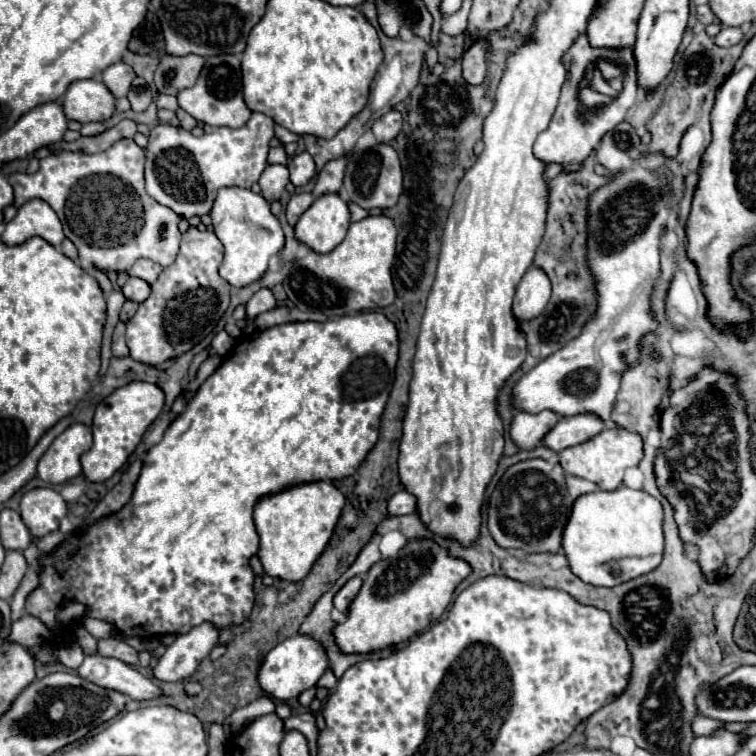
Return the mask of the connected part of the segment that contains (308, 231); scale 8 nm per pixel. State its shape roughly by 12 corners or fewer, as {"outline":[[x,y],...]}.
{"outline":[[322,195],[294,225],[314,253],[330,253],[350,225],[348,203]]}

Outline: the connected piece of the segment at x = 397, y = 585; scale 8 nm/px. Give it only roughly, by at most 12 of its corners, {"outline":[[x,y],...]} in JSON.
{"outline":[[434,541],[374,563],[340,653],[410,641],[440,619],[468,563]]}

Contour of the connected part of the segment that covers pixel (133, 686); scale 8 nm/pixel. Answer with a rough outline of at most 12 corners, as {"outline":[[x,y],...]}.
{"outline":[[88,655],[84,679],[136,701],[162,697],[162,689],[130,665]]}

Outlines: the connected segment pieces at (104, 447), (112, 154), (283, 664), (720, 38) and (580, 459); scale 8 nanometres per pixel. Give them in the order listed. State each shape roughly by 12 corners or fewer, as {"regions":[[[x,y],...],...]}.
{"regions":[[[132,383],[100,401],[88,481],[110,479],[164,407],[158,385]],[[144,149],[62,151],[8,177],[44,199],[84,271],[168,267],[180,217],[144,189]],[[306,635],[278,643],[260,665],[260,689],[290,701],[326,671]],[[722,27],[714,37],[720,47],[732,47],[742,39],[740,27]],[[602,429],[558,453],[568,475],[612,491],[642,459],[642,439]]]}

